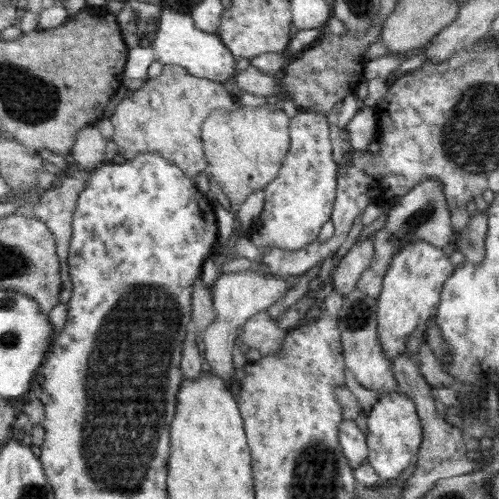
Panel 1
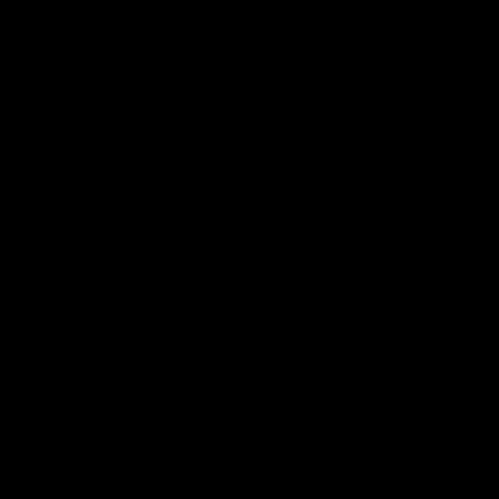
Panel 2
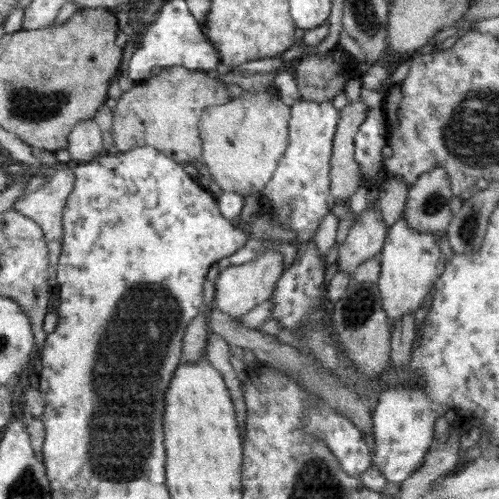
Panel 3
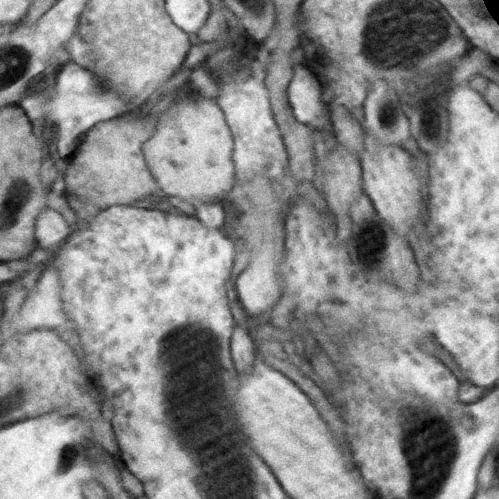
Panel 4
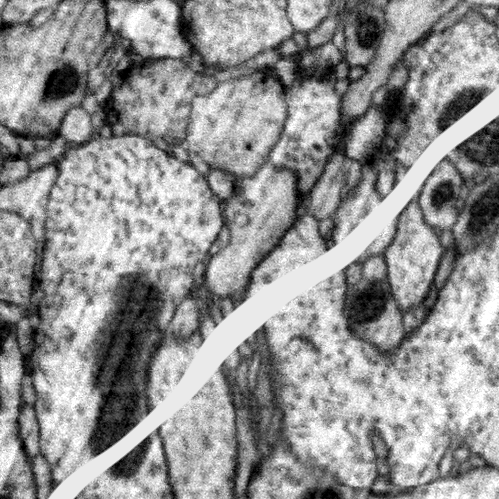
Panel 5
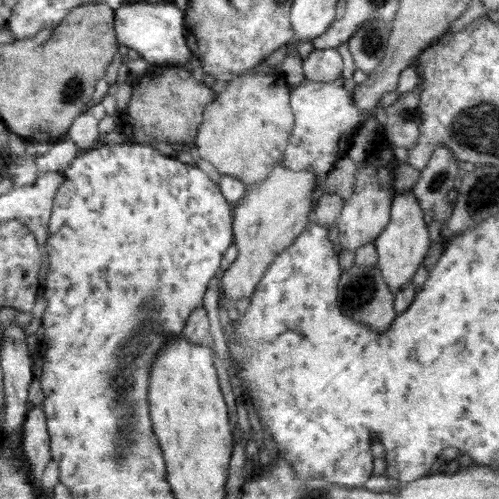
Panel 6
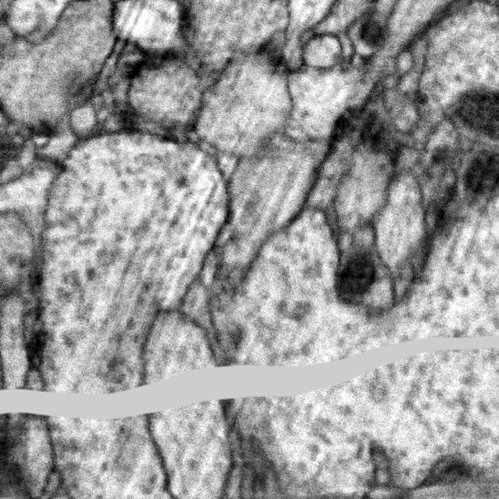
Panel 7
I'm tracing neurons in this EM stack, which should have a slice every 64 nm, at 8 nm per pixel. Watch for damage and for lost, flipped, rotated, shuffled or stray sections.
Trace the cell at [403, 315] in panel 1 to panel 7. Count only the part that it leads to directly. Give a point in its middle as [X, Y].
[397, 228]

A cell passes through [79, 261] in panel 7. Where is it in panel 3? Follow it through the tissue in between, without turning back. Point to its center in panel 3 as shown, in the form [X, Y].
[140, 236]

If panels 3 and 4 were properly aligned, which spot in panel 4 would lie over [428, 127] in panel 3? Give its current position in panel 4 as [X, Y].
[349, 57]

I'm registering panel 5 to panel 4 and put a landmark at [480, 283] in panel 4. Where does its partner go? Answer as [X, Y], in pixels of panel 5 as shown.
[445, 395]

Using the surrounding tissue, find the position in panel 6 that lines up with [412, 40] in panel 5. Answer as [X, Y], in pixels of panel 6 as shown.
[419, 47]

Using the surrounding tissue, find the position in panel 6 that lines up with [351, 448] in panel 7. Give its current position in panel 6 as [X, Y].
[350, 438]

